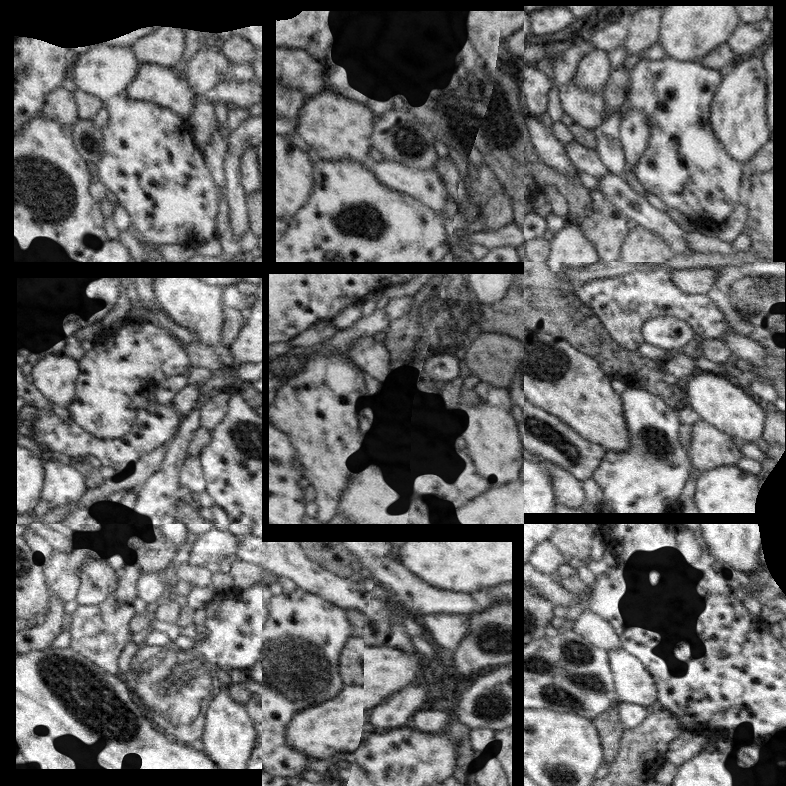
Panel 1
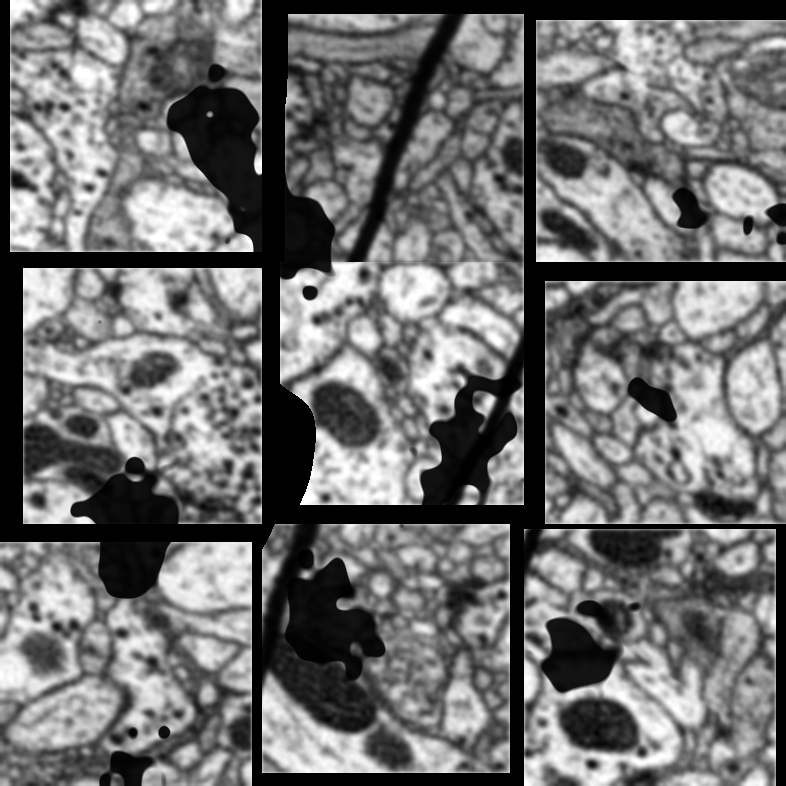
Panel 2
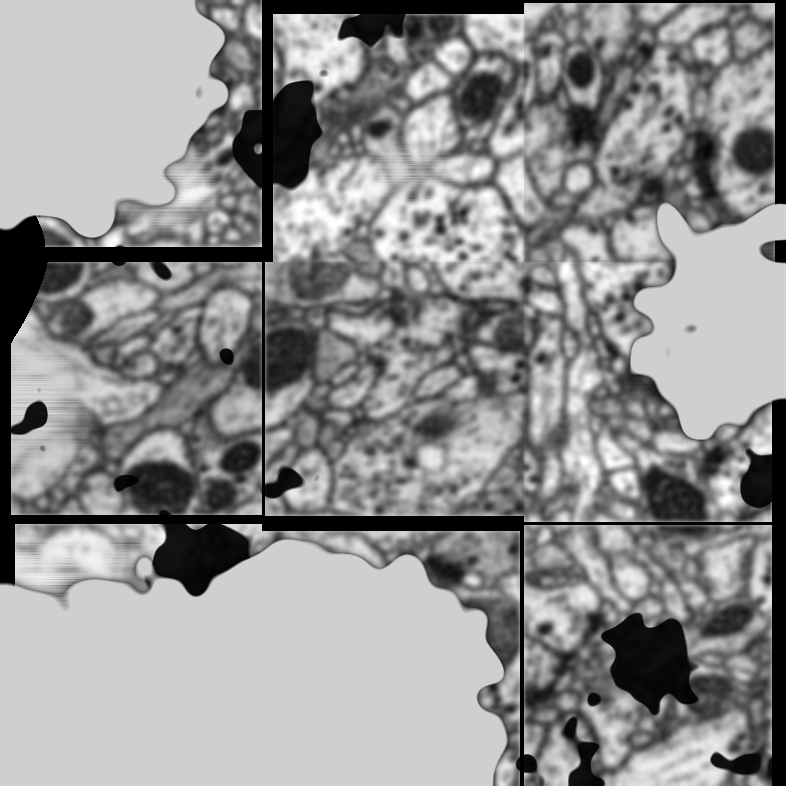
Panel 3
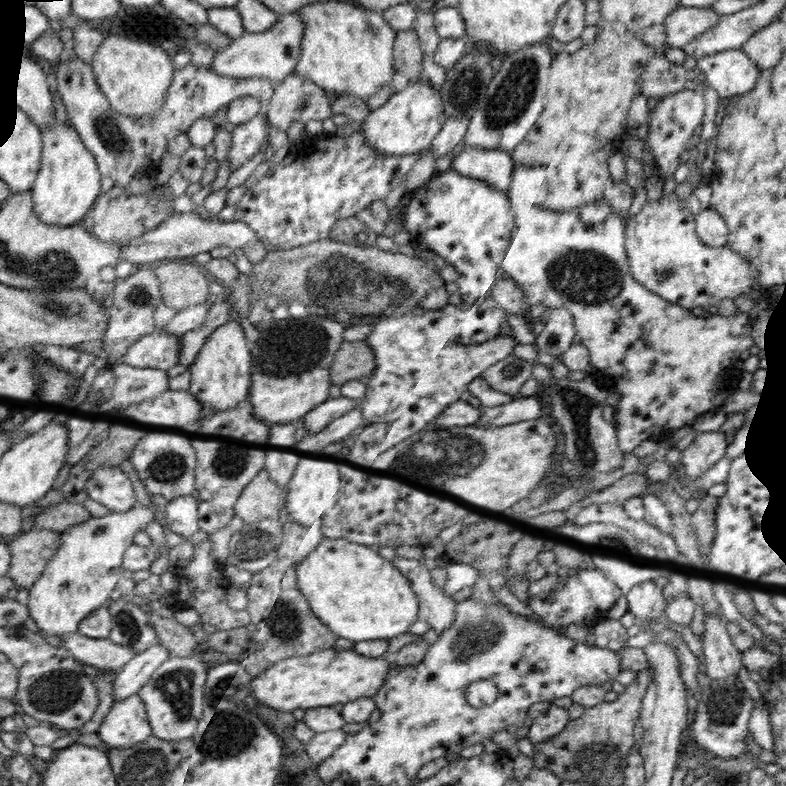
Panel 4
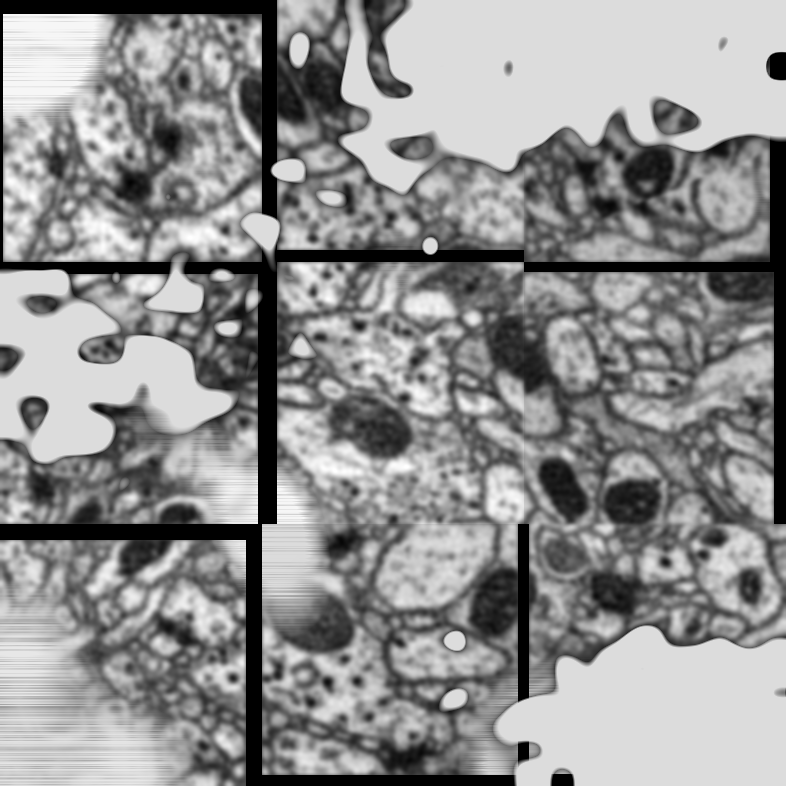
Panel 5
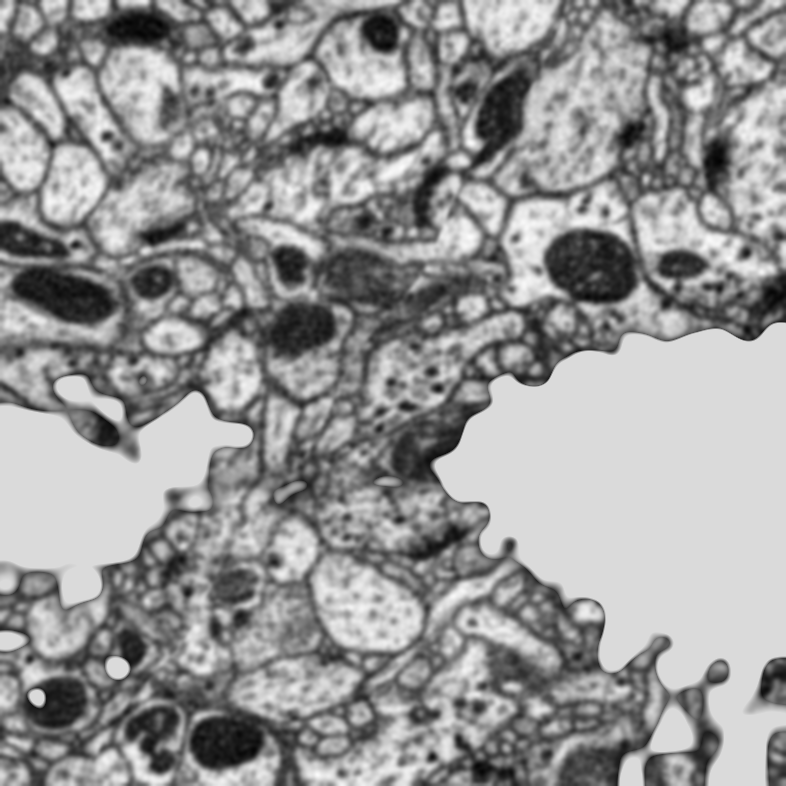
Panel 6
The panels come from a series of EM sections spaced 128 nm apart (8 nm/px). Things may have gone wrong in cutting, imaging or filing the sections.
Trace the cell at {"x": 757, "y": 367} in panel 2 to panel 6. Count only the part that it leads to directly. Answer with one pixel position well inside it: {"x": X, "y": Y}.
{"x": 75, "y": 183}

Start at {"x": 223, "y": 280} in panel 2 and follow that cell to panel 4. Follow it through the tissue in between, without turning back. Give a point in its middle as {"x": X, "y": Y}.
{"x": 80, "y": 577}

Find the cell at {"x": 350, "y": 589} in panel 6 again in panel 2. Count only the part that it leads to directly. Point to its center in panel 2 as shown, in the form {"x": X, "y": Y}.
{"x": 27, "y": 278}

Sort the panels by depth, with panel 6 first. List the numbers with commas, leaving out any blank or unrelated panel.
6, 4, 5, 3, 1, 2

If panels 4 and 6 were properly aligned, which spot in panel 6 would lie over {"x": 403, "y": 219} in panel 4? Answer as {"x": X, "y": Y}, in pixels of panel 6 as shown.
{"x": 406, "y": 207}

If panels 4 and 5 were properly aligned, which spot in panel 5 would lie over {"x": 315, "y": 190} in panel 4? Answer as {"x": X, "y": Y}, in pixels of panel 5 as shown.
{"x": 480, "y": 190}

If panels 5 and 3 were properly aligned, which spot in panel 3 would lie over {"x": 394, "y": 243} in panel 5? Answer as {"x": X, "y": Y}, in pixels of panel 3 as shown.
{"x": 405, "y": 261}

